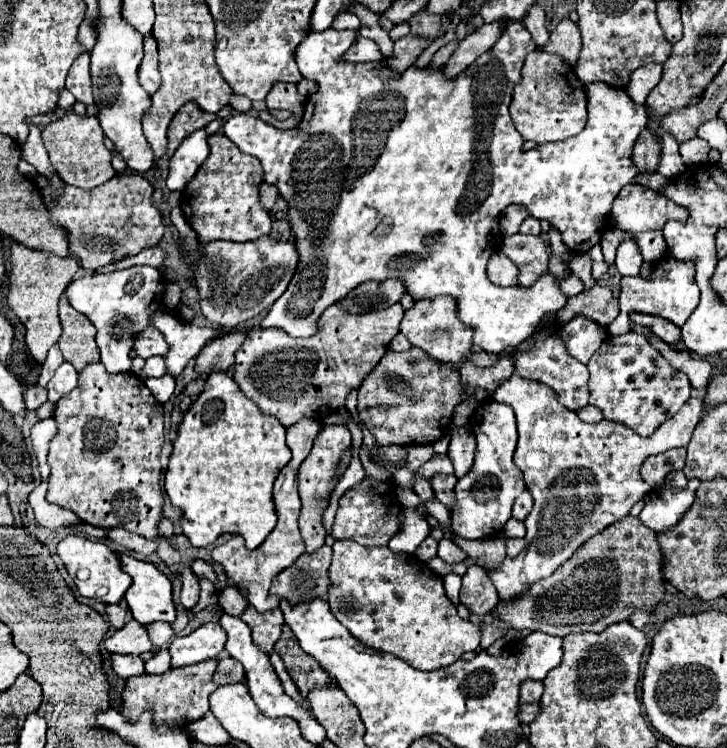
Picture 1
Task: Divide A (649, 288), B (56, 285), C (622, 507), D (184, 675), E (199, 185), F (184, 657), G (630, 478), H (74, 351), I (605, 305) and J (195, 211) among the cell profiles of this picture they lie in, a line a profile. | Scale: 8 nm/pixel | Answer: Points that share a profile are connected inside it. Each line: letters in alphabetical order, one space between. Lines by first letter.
A
B
C G
D
E J
F
H
I

